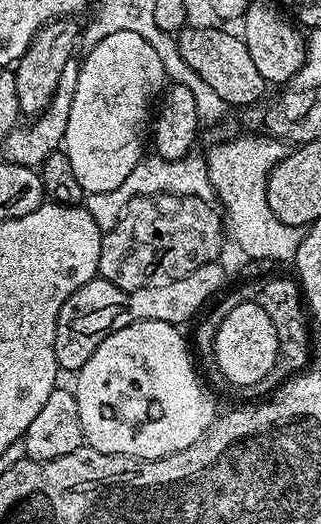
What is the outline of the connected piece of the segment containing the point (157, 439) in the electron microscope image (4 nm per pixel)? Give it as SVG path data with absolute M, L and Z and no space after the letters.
M137 321L105 337L96 347L96 351L92 351L92 359L88 359L88 363L84 363L84 367L77 370L75 377L78 378L75 379L74 385L72 384L72 392L76 399L76 407L80 407L82 435L89 448L101 453L115 453L121 457L139 457L140 459L155 461L161 457L172 455L176 451L184 451L184 447L192 447L192 443L199 441L209 431L216 420L214 401L206 394L206 389L202 386L202 381L198 378L193 363L190 362L190 353L186 350L186 341L178 333L181 332L179 326L176 325L160 323L159 321Z

